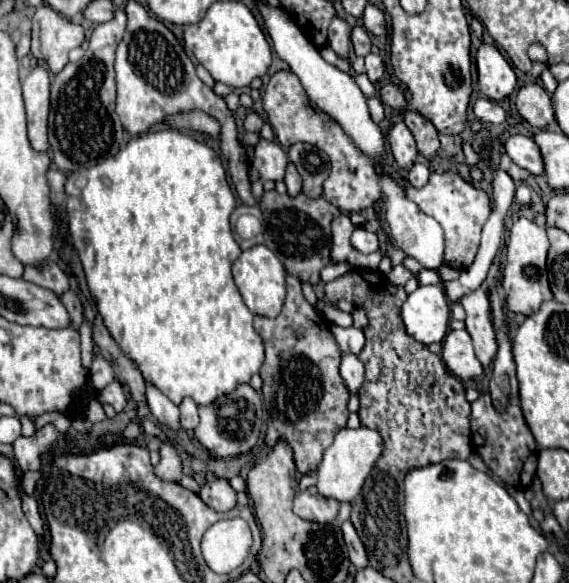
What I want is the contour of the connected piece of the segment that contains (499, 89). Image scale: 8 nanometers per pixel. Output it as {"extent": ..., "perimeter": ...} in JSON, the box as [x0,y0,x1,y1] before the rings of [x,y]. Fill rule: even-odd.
{"extent":[476,44,516,102],"perimeter":[[[482,44],[478,48],[476,66],[478,66],[480,90],[490,100],[498,102],[502,98],[508,98],[516,90],[516,74],[496,46]]]}

